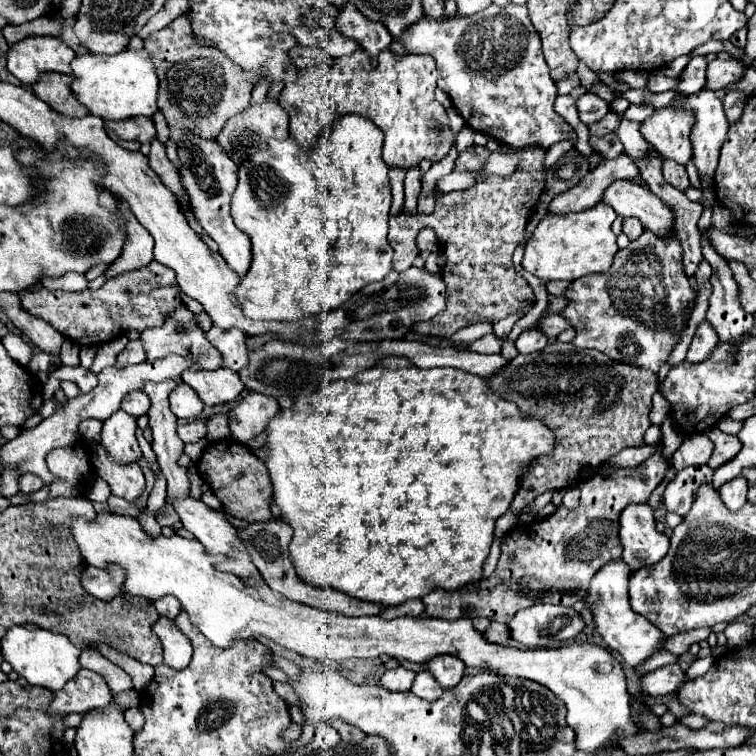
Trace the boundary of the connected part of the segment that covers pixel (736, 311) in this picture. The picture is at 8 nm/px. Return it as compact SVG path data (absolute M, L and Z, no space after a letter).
M703 208L703 214L699 218L699 232L701 232L701 250L703 250L703 258L711 264L713 274L711 274L711 284L713 284L713 294L709 298L709 310L707 310L707 320L713 324L713 328L719 334L719 340L723 342L731 342L737 344L739 338L743 336L743 332L749 332L753 328L753 316L747 314L737 298L737 282L733 280L733 274L729 270L729 264L725 258L721 258L721 254L717 254L717 250L711 246L711 242L707 242L707 230L713 228L711 224L711 210Z

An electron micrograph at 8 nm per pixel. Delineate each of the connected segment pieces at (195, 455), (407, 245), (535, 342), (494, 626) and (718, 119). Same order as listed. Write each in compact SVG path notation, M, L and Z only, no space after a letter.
M203 438L199 444L186 444L183 451L190 457L191 461L197 462L201 458L205 446L207 446L207 440Z
M527 146L523 150L513 150L519 154L521 158L521 168L507 176L507 178L485 178L483 182L479 182L475 188L465 190L465 192L451 192L439 198L433 216L423 216L423 214L415 214L415 216L405 216L399 214L397 218L391 216L389 218L389 244L393 246L393 271L403 272L413 265L413 261L418 255L412 255L416 252L416 236L421 226L431 226L431 228L439 228L437 232L437 240L445 250L447 256L447 264L443 268L443 280L447 284L447 308L433 317L431 320L418 322L413 326L413 331L424 332L426 334L437 334L437 336L451 336L455 334L459 328L465 328L469 324L479 322L481 318L491 318L491 322L497 322L505 316L509 316L511 312L529 308L533 302L533 290L531 286L525 282L525 278L521 278L515 268L513 268L513 252L515 248L523 242L525 238L525 228L529 222L529 212L533 208L533 204L539 200L543 188L545 188L545 168L543 168L543 158L545 158L545 148L539 146Z
M529 328L517 338L515 344L517 344L517 350L521 354L531 354L531 352L539 352L539 350L543 350L547 346L547 336Z
M491 622L489 628L483 632L483 638L487 642L493 642L493 644L499 644L499 646L505 646L509 640L511 640L511 634L507 630L505 624L499 624L499 622Z
M647 88L643 90L625 90L621 92L623 98L627 98L631 104L653 104L655 108L661 108L661 106L675 106L675 108L681 108L681 110L693 110L695 114L695 126L693 126L693 132L691 132L691 142L693 142L693 162L697 166L697 170L701 174L707 174L707 176L713 176L715 174L715 168L717 168L717 160L719 160L719 150L723 146L723 142L727 140L727 118L723 114L723 104L721 104L721 98L711 92L711 90L701 90L697 94L691 94L687 98L681 98L677 92L669 90L669 92L661 92L661 94L651 94Z

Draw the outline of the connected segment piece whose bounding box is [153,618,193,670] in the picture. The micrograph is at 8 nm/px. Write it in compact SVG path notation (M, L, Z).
M161 618L153 628L155 628L155 634L161 638L161 644L165 650L163 664L167 664L173 670L187 668L191 654L193 654L193 648L191 648L191 642L187 640L187 636L183 636L175 628L173 620L167 620L167 618Z

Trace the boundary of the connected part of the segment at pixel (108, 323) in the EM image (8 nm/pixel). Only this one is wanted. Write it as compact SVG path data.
M151 262L135 272L125 272L115 278L109 278L99 290L83 290L83 292L49 292L47 288L39 290L23 290L19 292L23 308L49 322L57 332L61 332L67 340L79 346L101 346L107 340L119 338L129 330L143 332L145 328L153 328L163 324L165 314L171 314L177 306L183 304L179 296L179 286L175 282L175 274L171 268Z

